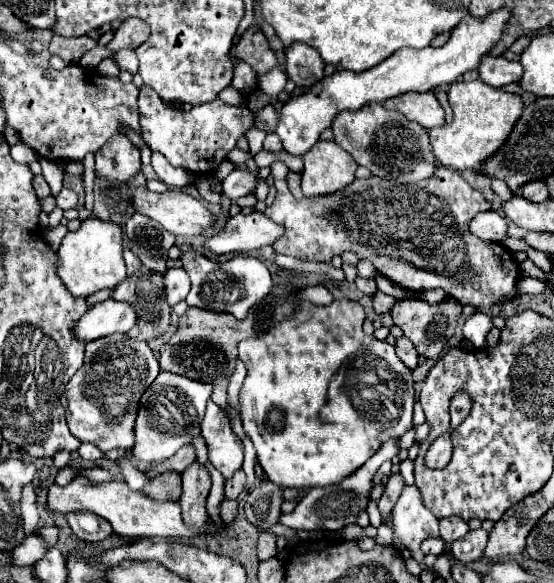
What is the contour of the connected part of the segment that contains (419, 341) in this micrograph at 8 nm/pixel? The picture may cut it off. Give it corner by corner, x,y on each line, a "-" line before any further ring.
404,298
404,300
398,300
390,312
392,312
394,324
404,330
404,336
414,344
418,354
424,358
438,360
440,354
444,352
448,340
456,332
458,320
462,316
462,304
456,298
446,298
438,304
428,304
422,298

